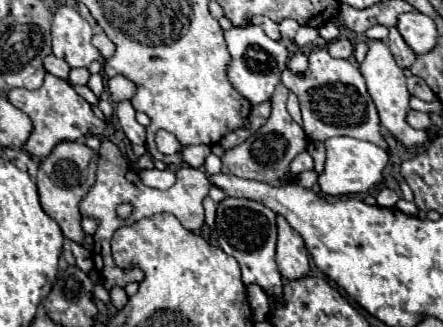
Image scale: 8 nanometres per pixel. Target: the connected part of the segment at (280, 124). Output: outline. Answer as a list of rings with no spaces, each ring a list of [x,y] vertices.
[[[279,83],[275,87],[275,93],[271,97],[271,115],[267,119],[267,123],[257,129],[251,137],[247,137],[241,145],[225,151],[223,155],[223,173],[229,175],[237,175],[243,179],[255,179],[255,181],[263,181],[269,185],[283,185],[283,177],[289,173],[289,165],[291,161],[303,153],[309,145],[309,139],[305,135],[305,131],[301,129],[301,125],[297,125],[291,115],[285,109],[287,103],[287,87],[283,83]]]

